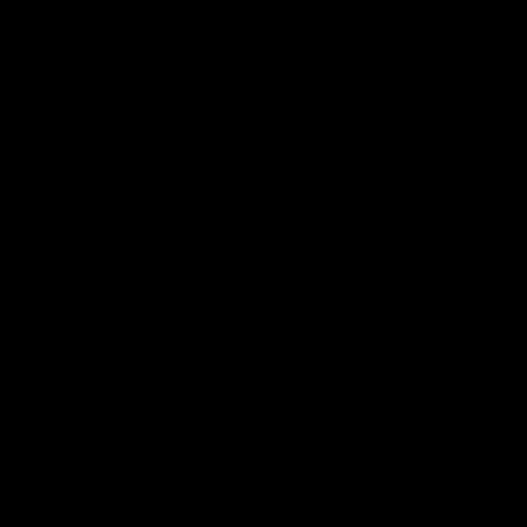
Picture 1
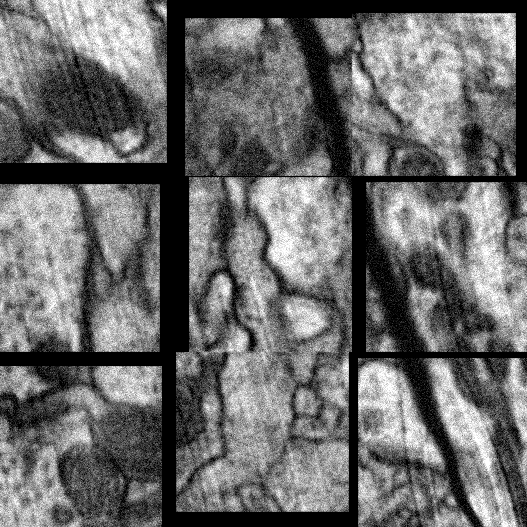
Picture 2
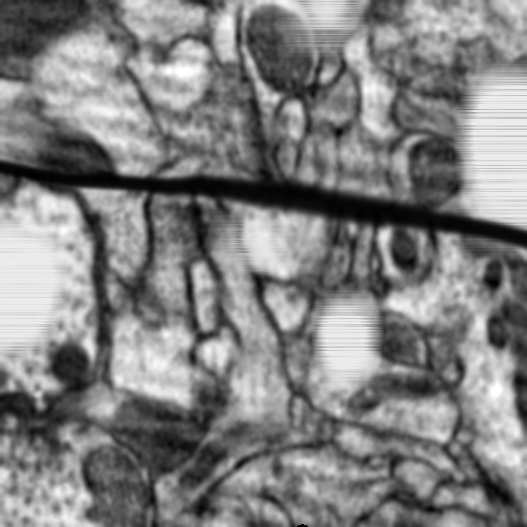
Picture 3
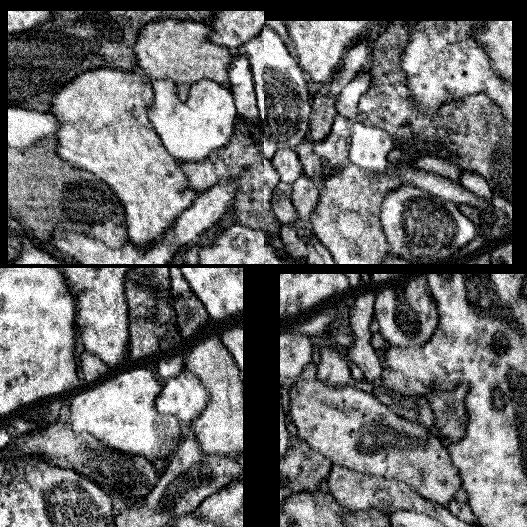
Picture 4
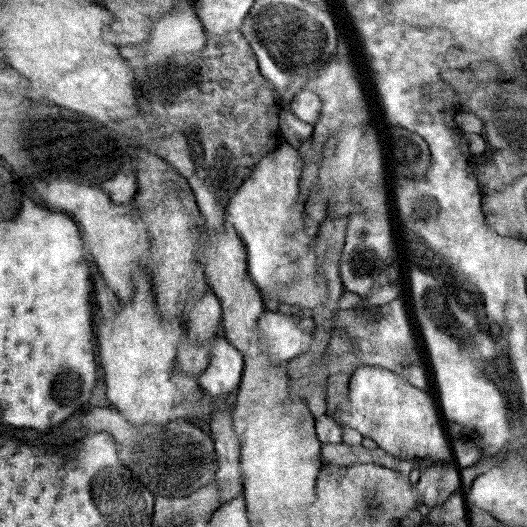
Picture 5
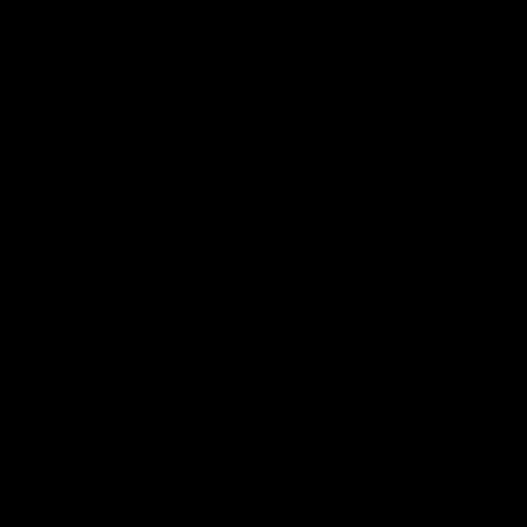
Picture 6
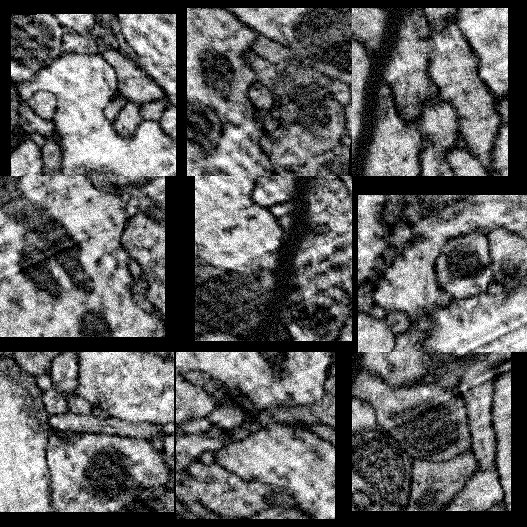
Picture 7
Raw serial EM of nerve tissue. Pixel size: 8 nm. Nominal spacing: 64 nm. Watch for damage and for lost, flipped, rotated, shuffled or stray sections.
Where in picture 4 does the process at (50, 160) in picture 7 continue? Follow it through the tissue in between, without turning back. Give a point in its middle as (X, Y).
(336, 149)

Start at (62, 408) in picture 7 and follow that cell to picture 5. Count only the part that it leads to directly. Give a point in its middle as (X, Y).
(328, 428)

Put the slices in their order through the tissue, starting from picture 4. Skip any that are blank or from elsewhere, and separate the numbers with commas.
4, 3, 2, 5, 7

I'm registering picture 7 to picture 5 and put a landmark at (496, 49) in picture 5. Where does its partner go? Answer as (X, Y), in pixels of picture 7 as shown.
(285, 26)

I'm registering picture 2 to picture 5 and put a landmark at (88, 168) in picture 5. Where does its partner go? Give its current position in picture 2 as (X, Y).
(98, 116)

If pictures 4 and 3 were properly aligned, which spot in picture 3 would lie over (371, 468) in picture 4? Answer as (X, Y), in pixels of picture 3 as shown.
(372, 420)

